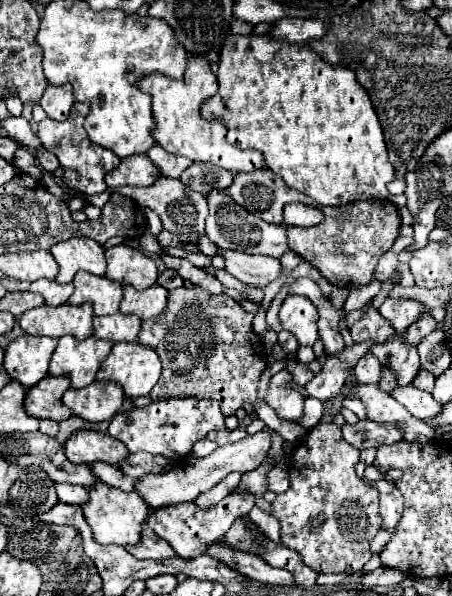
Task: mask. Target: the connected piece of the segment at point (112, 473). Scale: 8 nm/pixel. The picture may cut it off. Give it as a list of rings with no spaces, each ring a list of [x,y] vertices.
[[[93,462],[89,468],[101,482],[109,482],[111,486],[117,486],[117,488],[127,490],[127,492],[131,492],[135,482],[137,482],[133,478],[127,478],[123,472],[119,472],[119,468],[115,468],[111,464],[105,464],[105,462]]]

